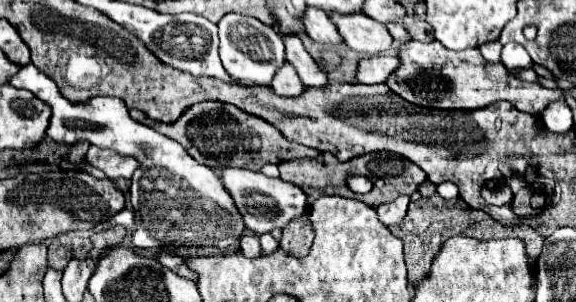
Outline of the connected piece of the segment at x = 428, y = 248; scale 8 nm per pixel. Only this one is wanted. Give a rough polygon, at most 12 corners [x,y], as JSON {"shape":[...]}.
{"shape":[[460,197],[408,205],[390,227],[402,239],[408,281],[420,283],[446,239],[518,237],[534,265],[544,237],[494,221]]}

